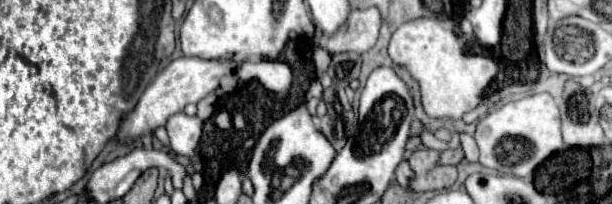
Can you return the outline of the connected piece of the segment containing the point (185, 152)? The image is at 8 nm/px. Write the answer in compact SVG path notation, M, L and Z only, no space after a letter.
M177 113L169 117L165 129L169 133L169 147L175 155L187 157L191 163L197 163L197 145L201 139L203 121L199 117L187 117L185 113Z

